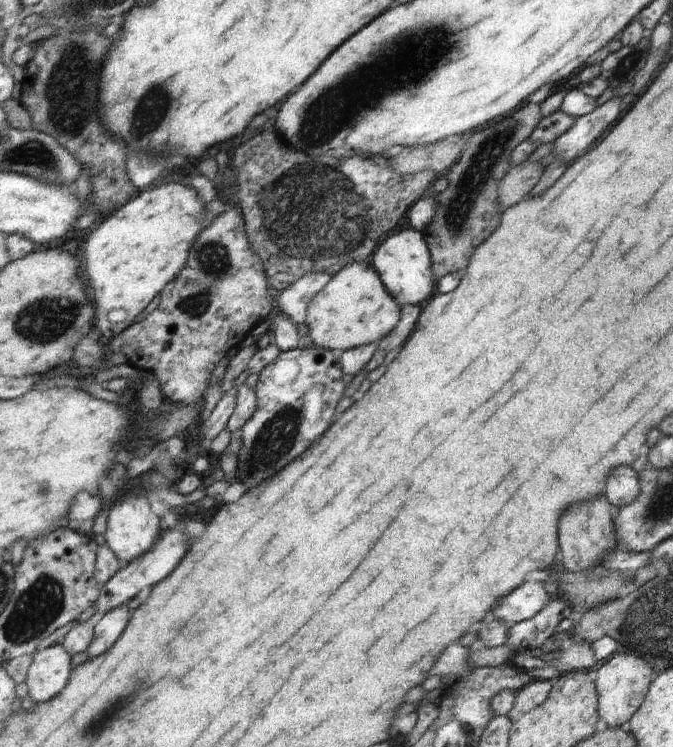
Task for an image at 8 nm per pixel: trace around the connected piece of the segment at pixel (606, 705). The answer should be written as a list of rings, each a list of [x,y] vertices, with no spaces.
[[[622,652],[621,654],[616,654],[613,658],[606,660],[597,667],[597,678],[596,678],[596,689],[600,702],[600,718],[603,716],[605,722],[613,728],[625,724],[633,716],[633,713],[641,706],[644,696],[647,692],[647,686],[651,682],[651,668],[637,656]]]

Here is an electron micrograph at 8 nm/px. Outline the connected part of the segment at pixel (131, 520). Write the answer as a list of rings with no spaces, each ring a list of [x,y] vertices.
[[[130,493],[113,502],[108,514],[107,532],[104,534],[105,544],[109,545],[124,564],[135,561],[136,558],[155,549],[161,535],[159,516],[153,512],[145,495]]]

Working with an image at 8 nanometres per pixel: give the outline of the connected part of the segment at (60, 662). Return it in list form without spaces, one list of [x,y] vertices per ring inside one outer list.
[[[63,644],[45,647],[36,653],[28,672],[26,686],[37,702],[55,698],[72,675],[71,655]]]

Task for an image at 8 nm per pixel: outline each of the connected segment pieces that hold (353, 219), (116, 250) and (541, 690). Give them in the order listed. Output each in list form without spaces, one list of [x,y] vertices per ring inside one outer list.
[[[269,126],[233,153],[230,164],[238,173],[238,202],[246,220],[246,231],[253,250],[264,262],[269,286],[274,293],[285,290],[307,273],[326,272],[334,277],[353,263],[370,264],[383,236],[397,228],[401,218],[440,176],[434,170],[399,174],[384,154],[347,158],[347,174],[343,174],[333,162],[339,164],[339,160],[331,156],[313,158],[293,150]]]
[[[167,183],[141,192],[89,235],[83,252],[83,273],[85,286],[96,309],[96,334],[103,341],[113,339],[128,329],[165,287],[180,276],[195,241],[213,218],[208,204],[199,198],[195,188]]]
[[[536,679],[531,684],[523,687],[515,694],[513,708],[507,714],[515,722],[523,718],[525,714],[541,706],[552,693],[553,683],[551,680]]]

